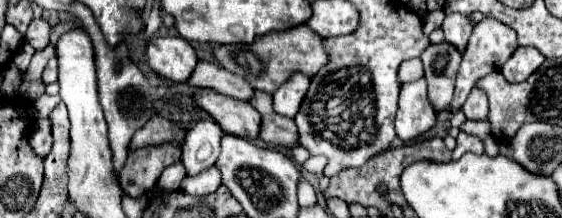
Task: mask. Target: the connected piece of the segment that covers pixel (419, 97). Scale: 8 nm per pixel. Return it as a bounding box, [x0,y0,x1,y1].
[395,77,435,141]

